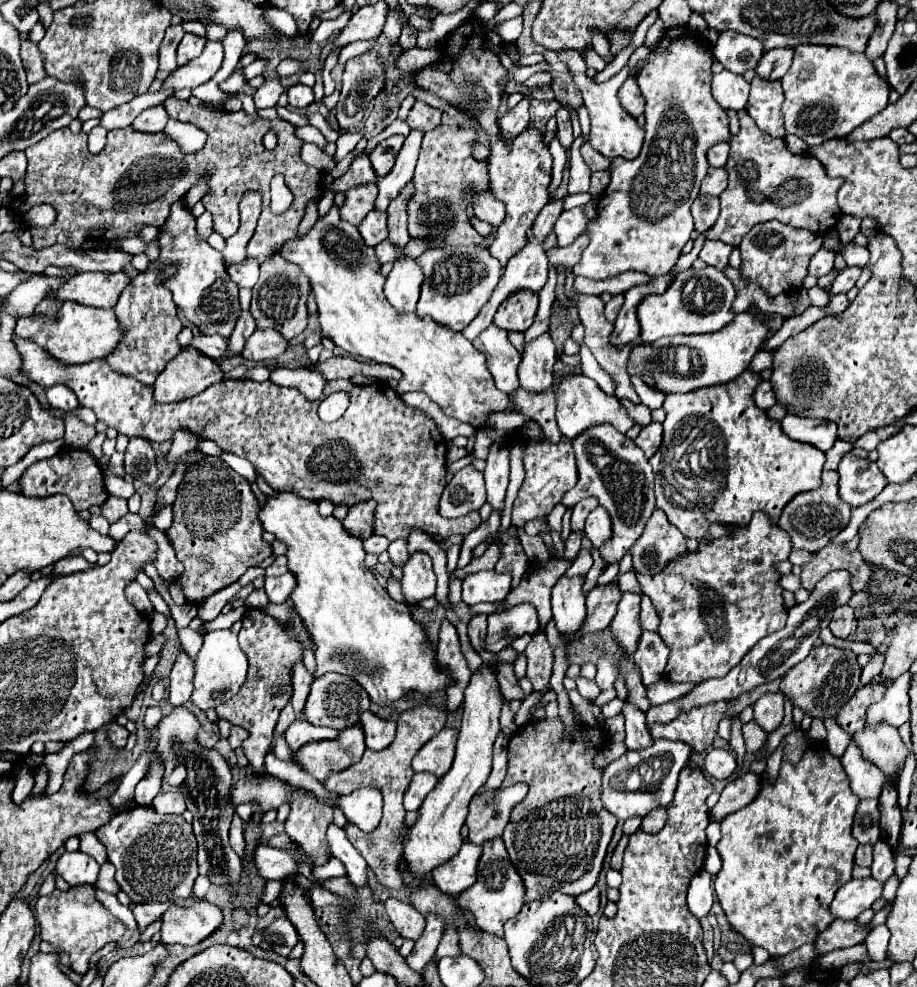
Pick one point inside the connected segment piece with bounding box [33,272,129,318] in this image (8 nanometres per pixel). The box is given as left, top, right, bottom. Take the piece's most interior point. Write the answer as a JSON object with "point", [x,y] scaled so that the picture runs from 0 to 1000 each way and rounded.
{"point":[111,293]}

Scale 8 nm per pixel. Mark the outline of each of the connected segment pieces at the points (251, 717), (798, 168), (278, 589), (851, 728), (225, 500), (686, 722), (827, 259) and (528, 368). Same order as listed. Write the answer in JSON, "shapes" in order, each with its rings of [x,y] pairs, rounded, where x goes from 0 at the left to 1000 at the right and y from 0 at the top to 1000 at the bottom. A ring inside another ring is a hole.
{"shapes":[[[[272,616],[265,624],[265,636],[261,640],[261,652],[263,659],[272,667],[272,683],[267,695],[261,699],[258,705],[254,705],[250,711],[237,715],[237,723],[241,729],[250,729],[256,736],[263,736],[272,742],[272,748],[265,754],[267,766],[272,768],[272,774],[276,780],[287,780],[287,770],[293,760],[293,754],[298,750],[298,738],[302,734],[304,721],[311,717],[311,713],[317,709],[317,675],[328,667],[330,652],[311,636],[289,622],[282,616]]],[[[812,111],[804,113],[806,136],[795,142],[795,162],[791,172],[795,174],[795,188],[784,199],[786,217],[782,225],[771,233],[771,243],[786,243],[797,249],[806,249],[808,241],[830,225],[850,223],[865,231],[878,231],[887,237],[902,237],[917,221],[913,207],[915,180],[904,180],[897,174],[895,164],[884,156],[863,156],[854,140],[843,140],[817,120]]],[[[315,580],[309,584],[302,584],[302,586],[289,586],[289,600],[293,604],[293,610],[298,610],[298,612],[313,610],[322,592],[324,590],[320,590],[320,584]]],[[[954,685],[952,691],[948,695],[939,695],[935,699],[935,703],[915,719],[915,723],[911,725],[913,734],[924,742],[924,744],[932,744],[935,740],[941,738],[943,734],[943,719],[956,711],[959,707],[963,707],[965,699],[969,697],[969,693],[961,691],[961,685]]],[[[226,462],[204,474],[193,498],[193,509],[189,511],[189,533],[182,537],[182,543],[193,565],[202,571],[202,580],[193,590],[200,594],[206,610],[219,610],[237,598],[248,596],[261,588],[269,575],[282,573],[296,563],[296,551],[285,545],[287,533],[280,517],[282,509],[272,488],[243,466]],[[217,567],[226,567],[228,575],[221,575]]],[[[786,709],[786,711],[756,717],[751,721],[743,721],[730,734],[707,736],[708,744],[712,750],[727,748],[727,750],[747,752],[756,758],[756,762],[767,764],[782,748],[782,736],[791,727],[795,715],[797,709]]],[[[895,251],[882,265],[882,278],[891,280],[891,282],[904,278],[908,274],[908,263],[911,263],[911,257]]],[[[599,336],[579,344],[568,359],[568,369],[566,369],[568,391],[579,397],[590,397],[599,393],[599,389],[603,387],[605,367],[607,367],[605,349]]]]}

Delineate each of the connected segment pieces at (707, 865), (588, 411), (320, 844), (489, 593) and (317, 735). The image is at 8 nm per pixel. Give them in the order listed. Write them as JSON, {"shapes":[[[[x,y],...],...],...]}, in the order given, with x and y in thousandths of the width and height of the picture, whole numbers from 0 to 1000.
{"shapes":[[[[772,857],[771,867],[769,870],[767,880],[771,881],[771,883],[773,883],[773,886],[775,886],[776,888],[780,888],[785,882],[786,876],[787,872],[784,867],[784,864],[782,863],[782,860],[780,858]]],[[[618,381],[607,391],[607,430],[614,442],[618,442],[621,446],[627,446],[631,440],[653,430],[666,430],[671,436],[682,440],[692,428],[684,419],[682,411],[677,411],[677,407],[671,401],[660,399],[649,389],[649,385],[640,381]]],[[[320,813],[317,825],[311,833],[311,843],[317,853],[341,873],[341,877],[352,877],[361,869],[357,853],[359,835],[363,835],[363,821],[359,821],[359,817]]],[[[527,578],[511,582],[505,588],[505,610],[516,614],[522,610],[544,610],[557,598],[557,584],[542,582],[540,578]]],[[[322,729],[313,742],[313,754],[315,758],[322,762],[326,760],[330,754],[335,752],[344,752],[344,750],[365,750],[370,746],[370,740],[363,740],[363,738],[350,738],[350,736],[341,736],[337,732],[330,732],[330,729]]]]}

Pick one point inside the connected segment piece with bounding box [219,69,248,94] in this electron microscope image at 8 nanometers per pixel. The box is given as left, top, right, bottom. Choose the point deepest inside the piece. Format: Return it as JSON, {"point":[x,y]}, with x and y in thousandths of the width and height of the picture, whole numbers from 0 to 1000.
{"point":[257,82]}

